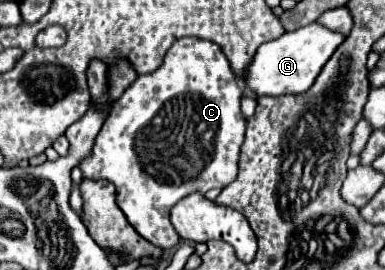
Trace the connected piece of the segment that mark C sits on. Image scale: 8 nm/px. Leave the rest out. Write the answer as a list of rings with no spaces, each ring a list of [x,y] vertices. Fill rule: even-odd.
[[[184,36],[170,46],[158,70],[138,76],[114,102],[110,116],[94,140],[92,154],[86,156],[78,168],[86,178],[114,182],[118,190],[116,203],[134,230],[158,248],[172,248],[180,236],[170,222],[170,208],[192,192],[206,194],[212,188],[226,188],[236,178],[238,154],[246,130],[246,118],[240,112],[242,96],[242,86],[232,74],[224,52],[210,40]]]

